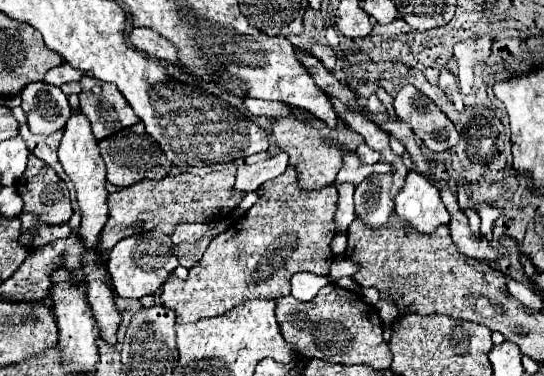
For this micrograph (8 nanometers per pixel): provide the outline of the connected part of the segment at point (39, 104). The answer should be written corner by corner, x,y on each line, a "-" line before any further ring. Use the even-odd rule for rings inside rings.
45,82
27,84
27,88
21,90
21,108
33,134
51,134
61,130
71,112
61,88

